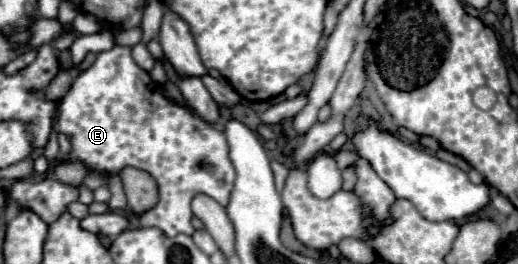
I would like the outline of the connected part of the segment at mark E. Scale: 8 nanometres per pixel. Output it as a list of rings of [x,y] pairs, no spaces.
[[[116,44],[112,50],[98,54],[96,62],[74,80],[70,92],[62,98],[60,120],[56,130],[68,134],[72,140],[72,152],[66,156],[70,162],[80,160],[92,170],[104,170],[110,174],[120,172],[128,164],[146,170],[156,178],[160,188],[160,202],[152,210],[140,216],[140,226],[156,226],[168,236],[192,234],[194,228],[190,224],[192,218],[190,202],[196,192],[204,192],[222,206],[228,206],[236,172],[228,156],[226,136],[224,132],[200,122],[186,108],[170,102],[164,96],[162,86],[156,86],[152,82],[148,72],[144,72],[132,60],[130,52],[132,52],[130,46]]]

